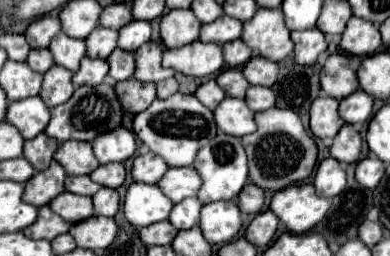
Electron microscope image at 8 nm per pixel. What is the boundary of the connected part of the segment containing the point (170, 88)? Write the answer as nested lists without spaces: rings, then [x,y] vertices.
[[[172,77],[172,79],[166,79],[166,81],[160,81],[160,83],[156,83],[156,95],[158,95],[158,99],[164,99],[164,97],[170,97],[170,95],[174,95],[176,91],[178,91],[178,83],[176,83],[176,79]]]

